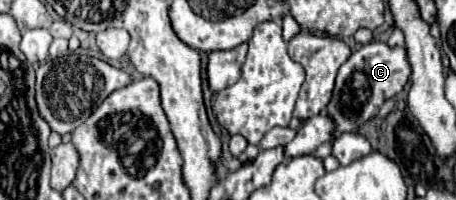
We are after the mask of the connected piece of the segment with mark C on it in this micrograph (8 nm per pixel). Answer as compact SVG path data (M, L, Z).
M371 41L361 45L347 63L341 65L335 81L333 99L329 103L329 115L333 117L337 133L355 133L365 121L377 115L377 109L391 97L395 97L407 85L411 77L411 65L405 47L389 47L387 43Z

